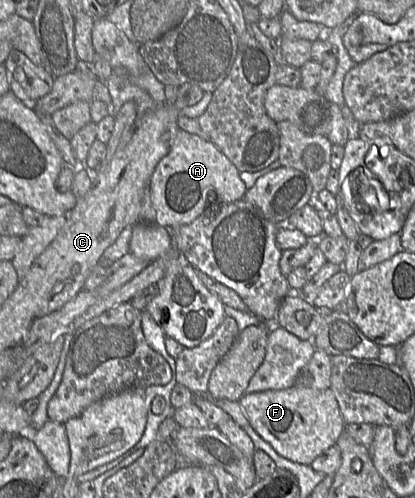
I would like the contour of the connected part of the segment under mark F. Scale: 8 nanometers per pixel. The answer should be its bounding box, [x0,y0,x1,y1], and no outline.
[238,386,345,465]

